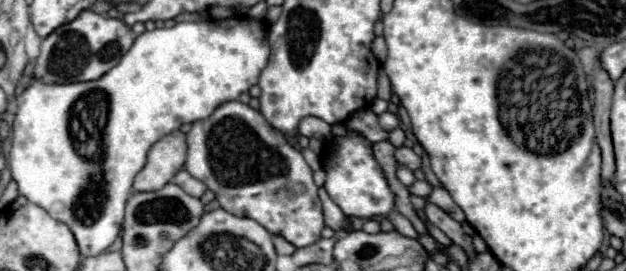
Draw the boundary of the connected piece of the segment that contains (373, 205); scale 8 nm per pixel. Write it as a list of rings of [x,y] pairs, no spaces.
[[[350,132],[348,136],[334,138],[326,144],[324,150],[324,170],[326,170],[326,182],[324,188],[334,204],[340,206],[340,210],[346,216],[356,218],[372,218],[372,216],[384,216],[392,220],[392,224],[398,228],[400,234],[406,234],[408,238],[418,240],[418,232],[410,224],[408,218],[398,214],[394,210],[394,194],[388,188],[388,182],[380,170],[380,164],[376,162],[372,154],[372,146],[358,134]]]

